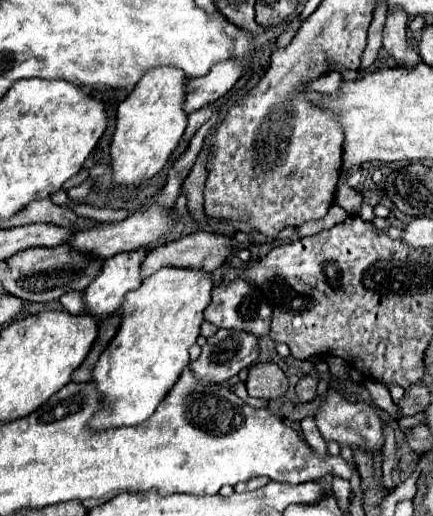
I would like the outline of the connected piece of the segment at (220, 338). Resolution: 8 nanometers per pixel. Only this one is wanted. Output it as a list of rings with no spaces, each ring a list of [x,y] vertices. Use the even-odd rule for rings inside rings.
[[[219,329],[209,337],[197,361],[189,365],[195,379],[203,385],[217,385],[235,377],[241,369],[255,363],[259,343],[255,335],[245,331]]]

